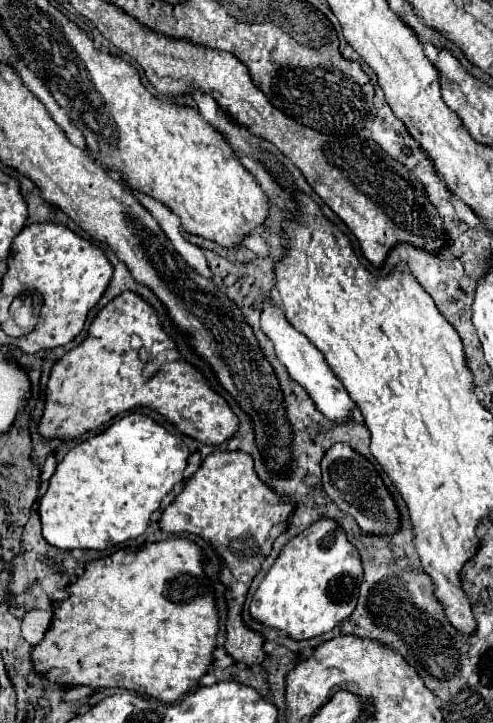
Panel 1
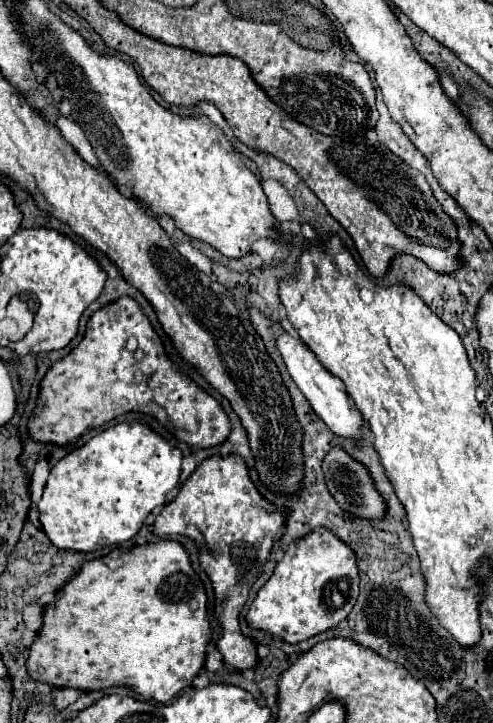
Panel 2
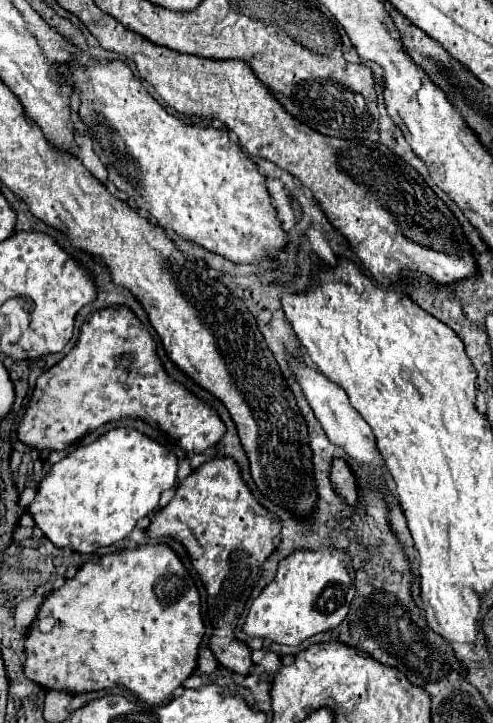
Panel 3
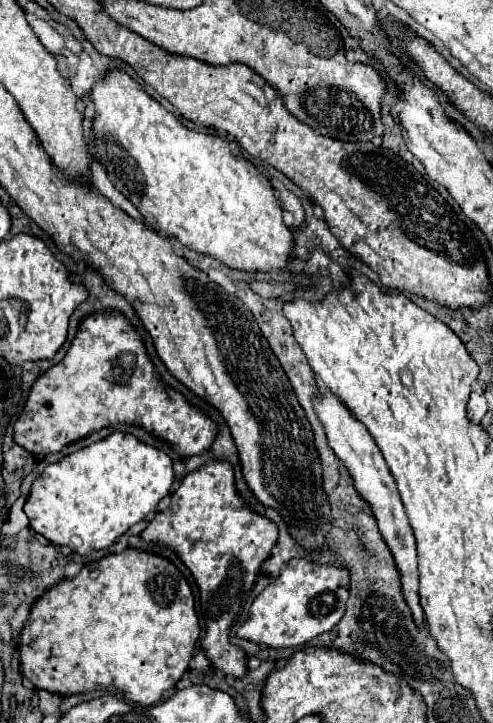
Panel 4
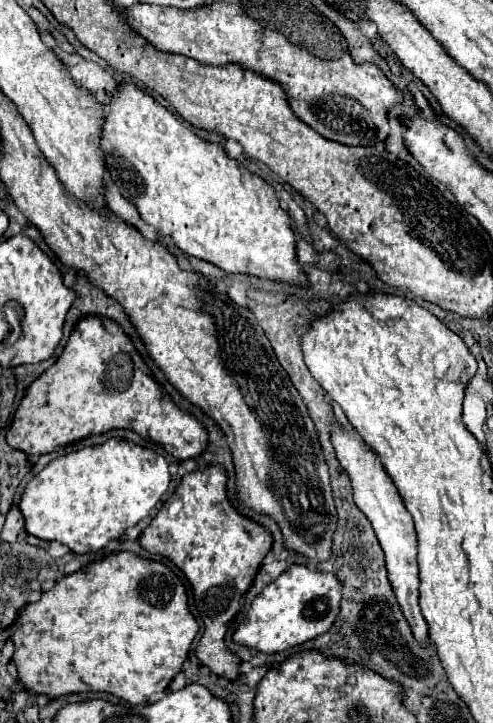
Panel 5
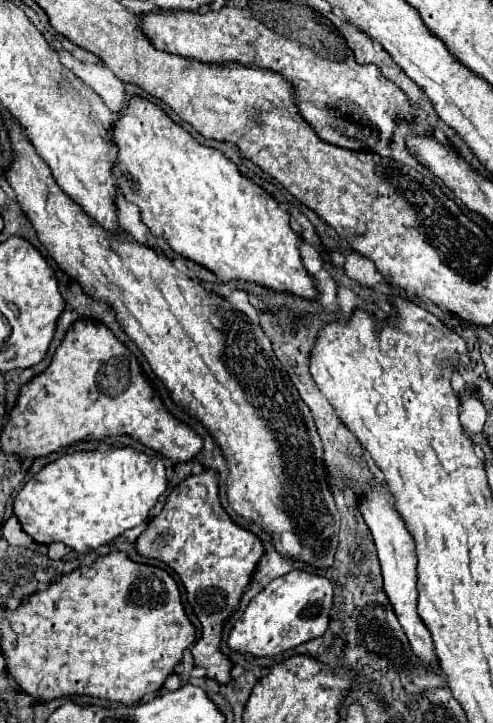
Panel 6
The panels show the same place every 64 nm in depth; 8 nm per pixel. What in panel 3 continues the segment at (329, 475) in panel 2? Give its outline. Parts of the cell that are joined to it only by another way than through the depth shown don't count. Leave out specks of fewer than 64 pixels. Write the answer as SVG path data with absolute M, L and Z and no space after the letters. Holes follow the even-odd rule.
M334 458L330 464L330 484L334 492L350 506L360 502L358 478L344 458Z

